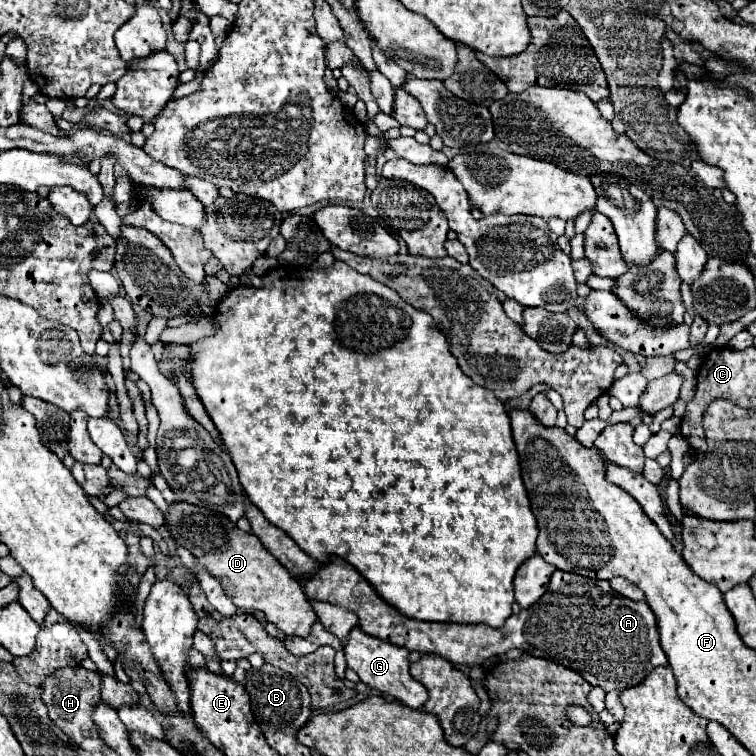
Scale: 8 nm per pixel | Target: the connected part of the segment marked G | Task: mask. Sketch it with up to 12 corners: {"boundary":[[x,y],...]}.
{"boundary":[[354,627],[348,669],[396,701],[422,709],[428,691],[408,673],[408,649]]}

